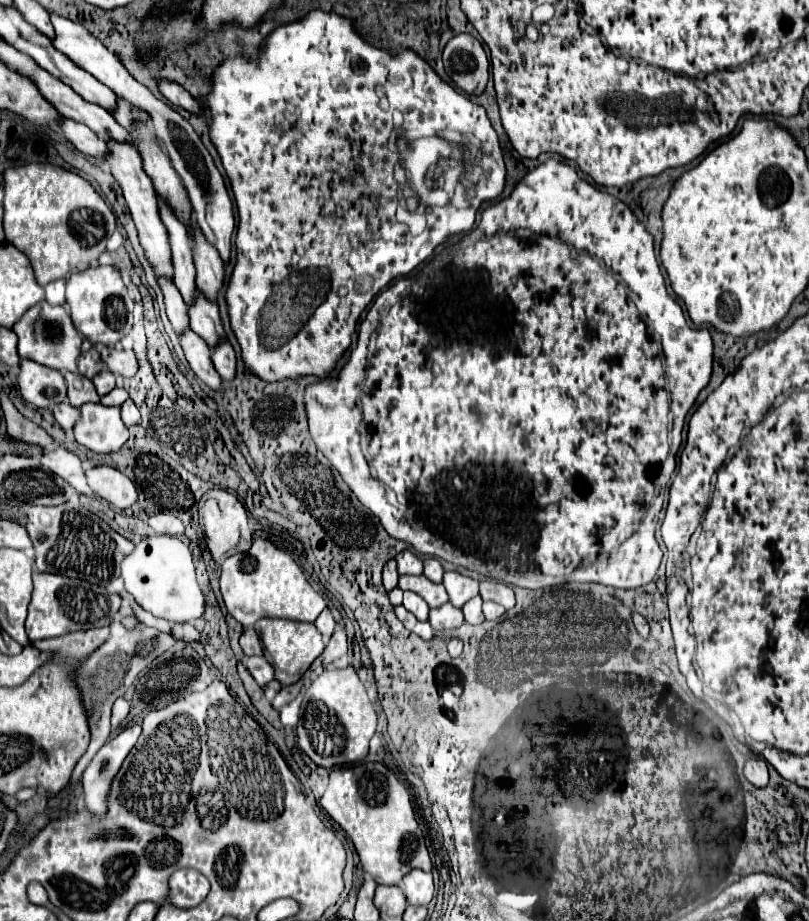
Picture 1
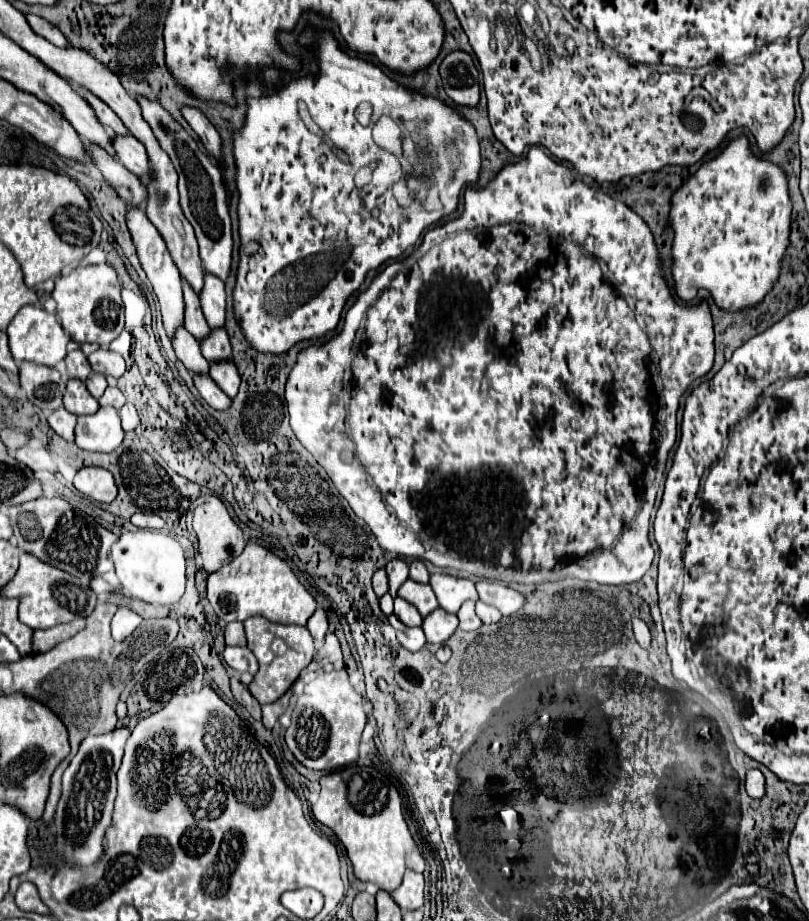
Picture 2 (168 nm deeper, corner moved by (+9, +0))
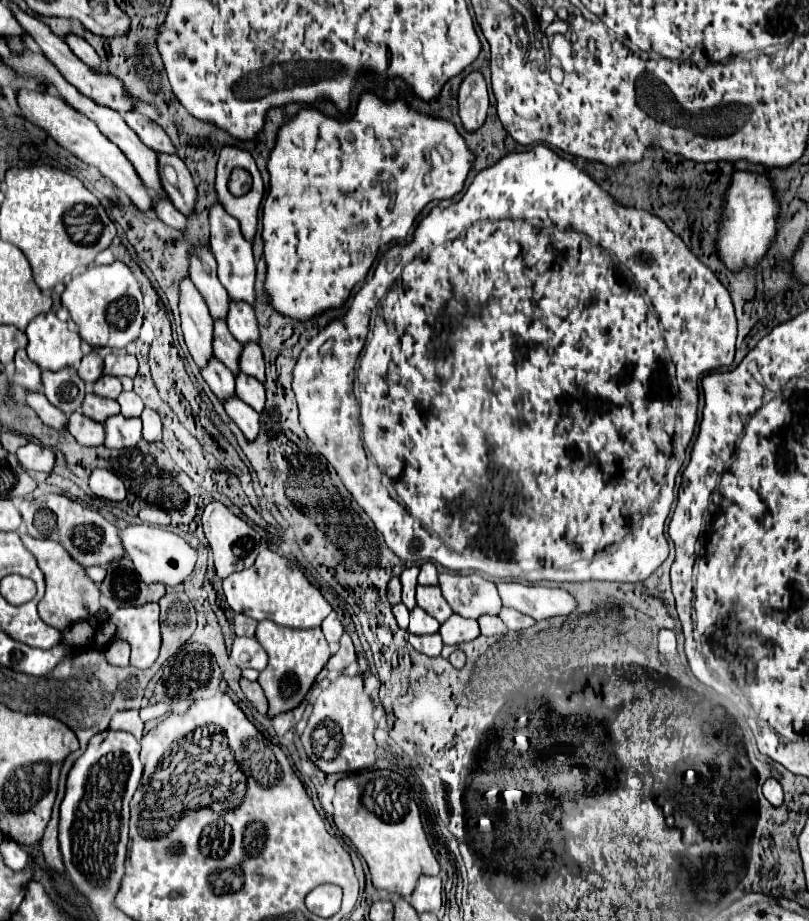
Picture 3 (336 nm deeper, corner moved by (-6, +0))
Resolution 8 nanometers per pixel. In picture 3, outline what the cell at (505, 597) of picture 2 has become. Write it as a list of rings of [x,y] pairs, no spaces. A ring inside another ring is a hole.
[[[498,583],[498,593],[504,607],[512,607],[524,615],[530,615],[536,621],[568,615],[576,609],[576,601],[564,589],[550,589],[540,585],[524,583]]]

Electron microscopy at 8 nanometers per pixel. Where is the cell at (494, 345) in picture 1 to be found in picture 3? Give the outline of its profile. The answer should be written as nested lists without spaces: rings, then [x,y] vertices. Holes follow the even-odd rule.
[[[536,145],[536,147],[534,147],[534,149],[532,149],[532,151],[524,151],[524,153],[510,153],[510,155],[506,155],[506,157],[504,157],[504,159],[500,159],[500,161],[498,161],[498,163],[496,163],[496,165],[492,165],[492,167],[488,167],[488,169],[484,169],[484,171],[480,171],[480,173],[478,173],[478,175],[476,175],[476,177],[474,177],[474,181],[472,181],[472,185],[470,185],[470,189],[468,189],[468,191],[466,191],[466,193],[464,193],[464,195],[462,195],[462,199],[460,199],[460,201],[458,201],[458,203],[456,203],[456,205],[452,205],[452,207],[448,207],[448,209],[442,209],[442,207],[434,207],[434,209],[432,209],[432,211],[430,211],[430,215],[428,215],[428,217],[426,217],[426,219],[424,219],[424,221],[420,221],[420,225],[418,225],[418,229],[416,229],[416,241],[414,241],[414,243],[412,243],[412,245],[406,245],[406,247],[394,247],[394,249],[390,249],[390,251],[388,251],[388,253],[386,253],[386,255],[384,255],[384,257],[382,257],[382,261],[380,261],[380,263],[378,263],[378,267],[376,267],[376,271],[374,271],[374,275],[372,275],[372,279],[368,279],[368,281],[366,281],[366,283],[364,283],[364,285],[362,285],[362,289],[360,289],[360,291],[358,291],[358,293],[356,293],[356,295],[354,295],[354,299],[352,299],[352,305],[350,305],[350,309],[348,309],[348,313],[346,313],[346,317],[344,317],[344,319],[342,319],[342,321],[332,321],[332,323],[330,323],[330,325],[328,325],[328,327],[326,327],[326,329],[324,329],[324,331],[320,331],[320,333],[318,333],[318,335],[316,335],[316,337],[314,337],[314,339],[312,339],[312,343],[308,343],[308,345],[306,345],[306,347],[304,347],[304,351],[302,351],[302,353],[300,353],[300,357],[298,357],[298,363],[296,363],[296,367],[294,367],[294,383],[292,383],[292,387],[294,387],[294,393],[296,393],[296,401],[298,401],[298,409],[300,409],[300,425],[302,425],[302,427],[304,427],[304,431],[306,431],[306,435],[308,435],[308,439],[310,439],[310,441],[312,441],[312,443],[314,443],[314,445],[316,445],[316,449],[318,449],[318,453],[320,453],[320,455],[324,455],[324,457],[326,457],[326,459],[328,459],[328,461],[330,461],[330,465],[332,465],[332,467],[334,467],[334,469],[336,469],[336,473],[338,473],[338,477],[340,477],[340,479],[342,479],[342,483],[344,483],[344,485],[346,485],[346,489],[348,489],[348,491],[350,491],[350,493],[352,493],[352,497],[354,497],[354,499],[356,499],[356,503],[358,503],[358,505],[360,505],[360,507],[362,507],[362,509],[364,509],[364,511],[366,511],[366,513],[368,513],[368,517],[370,517],[370,519],[372,519],[372,521],[374,521],[374,525],[376,525],[376,529],[378,529],[378,531],[380,531],[380,533],[382,533],[382,535],[384,535],[384,541],[386,541],[386,543],[388,543],[388,547],[390,547],[390,549],[392,549],[392,551],[394,551],[394,553],[396,553],[396,555],[398,555],[398,557],[400,557],[400,559],[404,559],[404,561],[436,561],[436,563],[440,563],[440,565],[444,565],[444,567],[448,567],[448,569],[452,569],[452,571],[480,571],[480,573],[488,573],[488,575],[492,575],[492,577],[500,577],[500,579],[526,579],[526,581],[530,581],[530,583],[536,583],[536,581],[544,581],[544,579],[546,579],[546,581],[558,581],[558,583],[560,583],[560,581],[592,581],[592,579],[600,579],[600,581],[622,581],[622,583],[636,583],[636,581],[644,581],[644,579],[648,579],[648,577],[650,577],[650,575],[652,575],[652,573],[654,573],[654,571],[656,571],[656,569],[658,569],[658,567],[660,567],[660,565],[662,565],[662,563],[664,563],[664,561],[666,561],[666,557],[668,557],[668,556],[669,556],[669,553],[670,553],[670,542],[669,542],[669,540],[668,540],[668,539],[667,539],[667,537],[666,537],[666,536],[665,536],[665,523],[666,523],[666,520],[667,520],[667,518],[668,518],[668,516],[669,516],[669,515],[670,515],[670,511],[671,511],[671,506],[672,506],[672,504],[673,504],[673,502],[674,502],[674,499],[675,499],[675,492],[674,492],[674,479],[676,479],[676,475],[678,475],[678,471],[680,471],[680,465],[682,465],[682,463],[684,463],[684,457],[686,457],[686,447],[688,447],[688,443],[690,443],[690,441],[691,441],[691,439],[692,439],[692,435],[693,435],[693,433],[694,433],[694,425],[696,425],[696,421],[697,421],[697,414],[696,414],[696,407],[698,407],[698,381],[700,381],[700,379],[702,379],[702,377],[704,377],[704,373],[710,373],[710,371],[714,371],[714,369],[720,369],[720,367],[728,367],[728,365],[732,365],[732,361],[734,361],[734,341],[736,341],[736,317],[734,317],[734,307],[732,307],[732,301],[730,301],[730,293],[728,293],[728,289],[726,289],[726,287],[724,287],[724,285],[722,285],[722,283],[720,283],[720,281],[718,281],[718,279],[716,279],[716,275],[714,275],[714,273],[712,273],[712,271],[710,271],[710,269],[708,269],[708,267],[706,267],[706,265],[702,265],[702,263],[700,263],[700,261],[698,261],[698,259],[696,259],[696,257],[694,257],[694,255],[692,255],[692,253],[690,253],[690,249],[688,249],[688,247],[686,247],[686,245],[684,245],[684,243],[682,243],[682,239],[680,239],[680,237],[678,237],[678,235],[674,235],[674,233],[672,233],[672,231],[670,231],[670,227],[668,227],[668,225],[666,225],[666,223],[664,223],[664,221],[662,221],[662,219],[660,219],[660,217],[656,217],[656,215],[652,215],[652,213],[648,213],[648,211],[642,211],[642,209],[636,209],[636,207],[622,207],[622,205],[618,205],[618,203],[616,203],[616,199],[614,199],[614,197],[612,197],[612,195],[608,195],[608,193],[606,193],[606,191],[602,191],[602,189],[600,189],[600,187],[598,187],[598,183],[596,183],[596,181],[594,181],[594,179],[590,179],[590,177],[588,177],[588,175],[586,175],[586,173],[584,173],[584,171],[580,171],[580,169],[578,169],[578,167],[576,167],[576,165],[574,165],[574,163],[570,163],[570,161],[566,161],[566,159],[562,159],[562,157],[558,157],[558,155],[556,155],[556,153],[554,153],[554,151],[552,151],[552,149],[548,149],[548,147],[546,147],[546,145]],[[372,309],[378,309],[378,313],[376,313],[376,321],[374,321],[374,333],[372,333],[372,339],[370,339],[370,343],[366,343],[366,335],[368,335],[368,323],[370,323],[370,313],[372,313]],[[358,355],[360,355],[360,365],[358,365],[358,369],[356,369],[356,383],[354,383],[354,367],[356,367],[356,359],[358,359]],[[676,435],[682,435],[682,447],[678,447],[678,443],[676,443]]]

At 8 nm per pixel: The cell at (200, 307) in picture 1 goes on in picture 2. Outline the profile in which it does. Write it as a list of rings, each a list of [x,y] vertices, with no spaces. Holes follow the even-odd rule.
[[[225,329],[211,331],[207,339],[201,341],[201,351],[209,363],[219,363],[219,361],[231,361],[233,351],[229,343],[229,335]]]

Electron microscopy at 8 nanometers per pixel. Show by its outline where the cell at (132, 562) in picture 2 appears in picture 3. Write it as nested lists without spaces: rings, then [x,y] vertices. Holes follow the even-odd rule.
[[[140,523],[140,525],[130,525],[130,527],[122,529],[120,539],[122,539],[122,545],[124,545],[130,561],[134,563],[136,573],[148,585],[160,583],[164,587],[174,589],[174,587],[180,587],[194,573],[198,553],[188,541],[178,537],[176,533],[170,533],[170,531],[162,529],[162,527]]]

